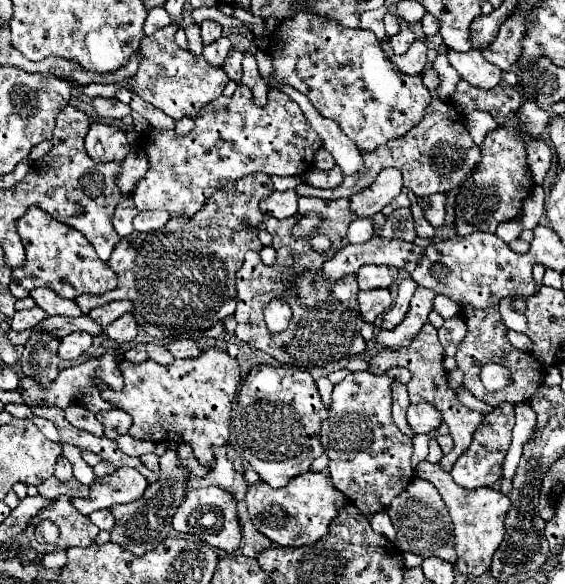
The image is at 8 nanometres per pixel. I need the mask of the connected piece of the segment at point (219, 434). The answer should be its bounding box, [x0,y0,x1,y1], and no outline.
[97,347,241,467]

